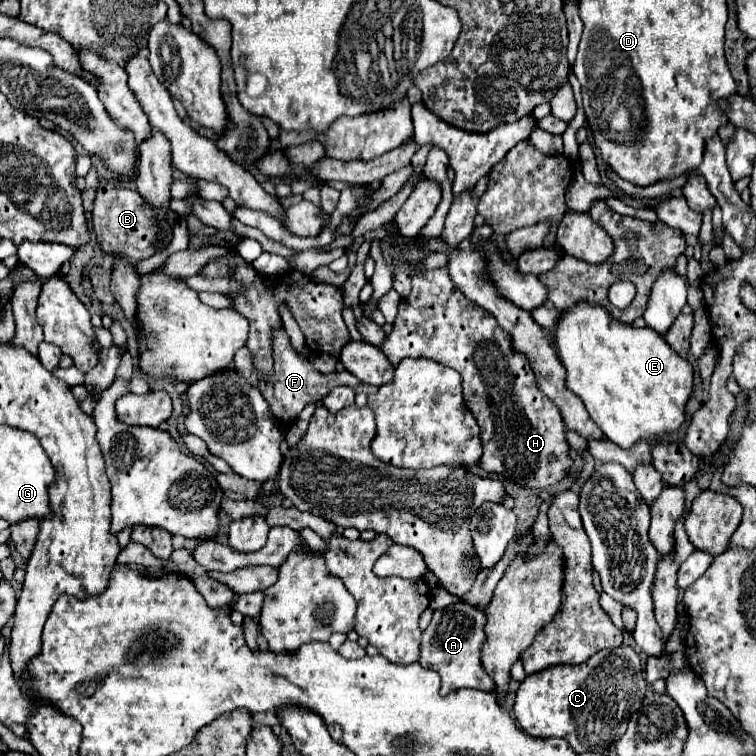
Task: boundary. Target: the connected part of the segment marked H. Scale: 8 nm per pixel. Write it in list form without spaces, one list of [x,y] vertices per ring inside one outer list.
[[[446,268],[420,270],[412,278],[412,292],[400,300],[394,328],[386,336],[386,342],[382,342],[380,350],[386,354],[392,366],[398,366],[402,358],[414,356],[414,358],[430,358],[458,370],[462,378],[462,398],[466,400],[466,408],[474,414],[480,426],[482,458],[478,464],[482,470],[494,472],[526,488],[546,488],[550,484],[556,484],[570,470],[572,454],[564,436],[566,426],[562,422],[558,406],[554,406],[554,402],[550,402],[550,398],[546,398],[538,390],[530,362],[524,354],[512,348],[510,334],[498,326],[498,322],[490,312],[470,302],[454,286]]]

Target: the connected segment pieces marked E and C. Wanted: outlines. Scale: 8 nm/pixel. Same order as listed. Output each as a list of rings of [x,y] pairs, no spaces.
[[[578,302],[568,312],[560,314],[554,346],[558,348],[558,356],[566,370],[566,386],[578,398],[582,398],[590,418],[598,424],[604,436],[618,444],[620,448],[630,448],[638,438],[652,438],[654,434],[666,434],[678,430],[686,416],[684,406],[692,394],[692,376],[694,370],[688,360],[678,356],[664,336],[646,328],[632,328],[624,322],[610,318],[610,312],[602,306],[592,306],[588,302]]]
[[[620,646],[614,650],[600,650],[582,666],[560,664],[560,666],[550,666],[548,670],[540,670],[538,674],[526,676],[524,682],[520,682],[520,688],[516,692],[514,714],[520,728],[530,736],[566,738],[568,744],[578,754],[604,752],[626,732],[630,716],[638,710],[638,706],[642,706],[644,692],[646,692],[646,680],[644,680],[644,670],[638,654],[630,646]]]

